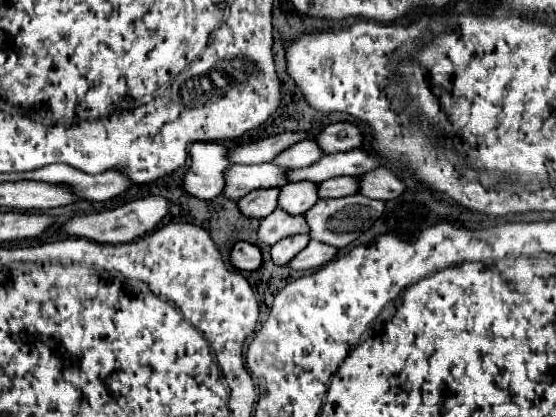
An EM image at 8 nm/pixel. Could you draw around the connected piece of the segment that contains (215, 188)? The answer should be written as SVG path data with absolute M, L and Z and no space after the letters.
M192 144L190 146L190 168L184 174L182 188L186 194L200 198L200 200L212 200L222 192L222 172L230 166L226 160L228 148L222 144Z

